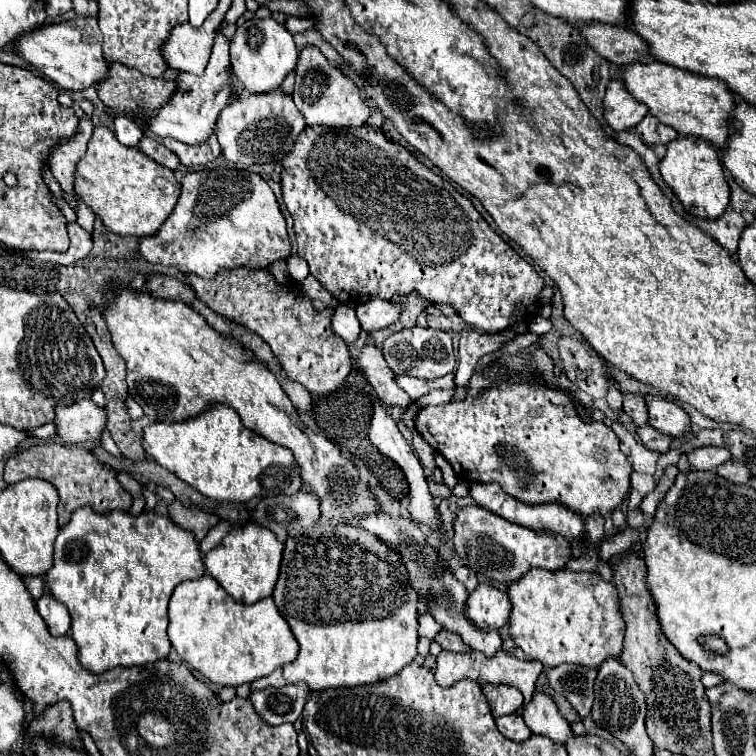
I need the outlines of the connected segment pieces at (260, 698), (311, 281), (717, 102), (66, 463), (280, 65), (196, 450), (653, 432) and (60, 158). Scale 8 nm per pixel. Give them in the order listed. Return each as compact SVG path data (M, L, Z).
M286 684L282 688L264 688L250 694L250 700L256 712L278 726L284 722L296 722L302 714L302 708L310 696L306 684Z
M308 276L308 278L302 280L300 284L302 284L302 292L304 292L310 300L320 300L320 302L324 302L326 306L332 306L332 308L338 306L338 300L334 300L334 298L330 296L330 292L328 292L314 276Z
M648 62L648 64L632 64L624 66L620 78L626 82L626 88L634 98L644 102L650 112L660 120L678 130L682 136L698 136L710 140L716 148L724 148L728 134L728 120L734 112L734 106L740 98L718 78L698 76L694 72L674 68L664 62Z
M46 442L46 444L36 444L36 446L30 446L28 450L12 454L10 460L6 462L4 480L8 484L20 482L24 478L46 478L48 482L52 482L60 492L58 520L60 520L60 526L64 526L70 520L72 512L86 504L90 504L100 514L108 514L112 510L128 510L132 506L132 498L126 490L122 490L116 474L118 472L114 468L94 458L92 450L88 448Z
M250 18L240 22L236 36L232 38L230 58L232 58L234 74L240 78L244 88L258 94L258 92L270 92L282 84L286 74L296 68L298 50L292 34L274 18L266 18L266 20Z
M214 402L206 412L190 420L152 422L144 428L142 444L146 454L160 466L218 502L250 502L256 496L292 496L302 488L292 450L244 428L238 412L220 402Z
M646 424L646 426L640 426L638 428L638 436L640 436L640 442L650 448L650 450L656 450L656 452L668 452L670 448L670 436L668 434L662 434L660 430L656 430L654 426Z
M82 118L78 134L68 142L62 140L60 146L56 146L50 154L50 158L48 158L48 166L50 166L52 174L56 176L56 180L60 182L66 202L74 211L77 207L73 191L74 178L76 178L76 162L86 154L86 146L88 146L88 140L92 138L92 134L94 134L92 120Z

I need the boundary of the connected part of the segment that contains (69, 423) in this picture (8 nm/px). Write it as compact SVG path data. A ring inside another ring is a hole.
M90 398L78 400L72 406L56 408L56 428L58 436L64 438L68 444L82 444L82 442L96 442L100 440L102 432L106 430L108 410L96 406Z

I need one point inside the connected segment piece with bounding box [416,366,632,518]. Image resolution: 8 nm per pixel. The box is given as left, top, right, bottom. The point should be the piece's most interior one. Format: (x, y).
(529, 439)

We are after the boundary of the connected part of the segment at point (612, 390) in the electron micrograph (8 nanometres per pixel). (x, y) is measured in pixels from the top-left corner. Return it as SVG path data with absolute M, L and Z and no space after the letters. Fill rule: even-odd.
M610 384L610 386L608 386L606 400L608 400L608 404L610 404L610 408L612 408L612 410L616 410L616 412L620 412L620 410L622 410L622 392L618 390L618 386L616 386L616 384Z

